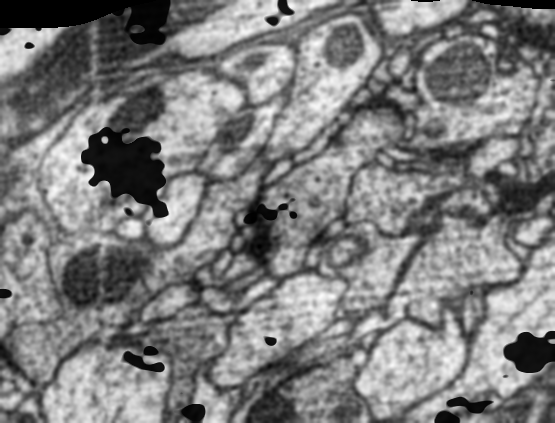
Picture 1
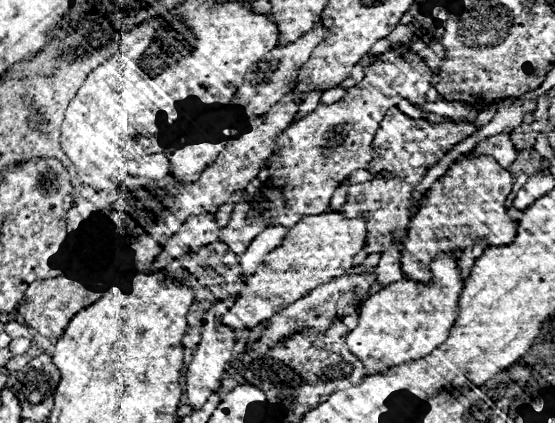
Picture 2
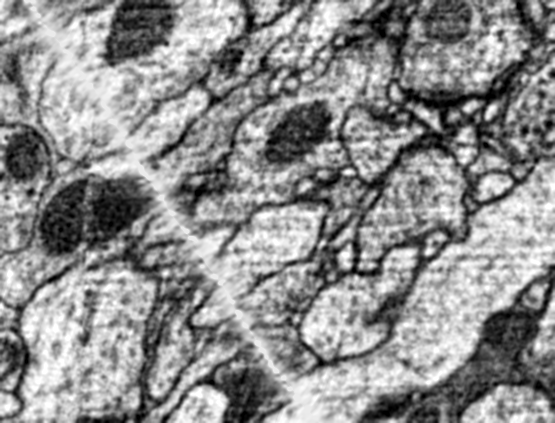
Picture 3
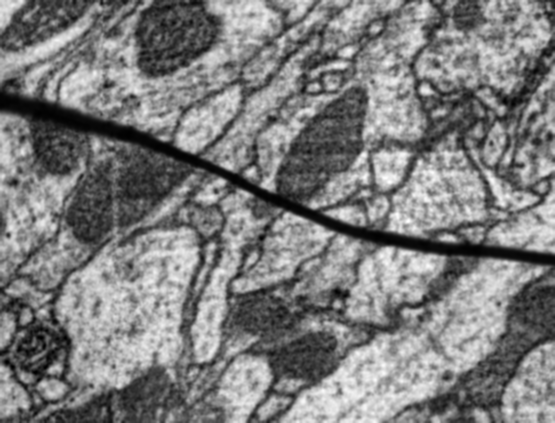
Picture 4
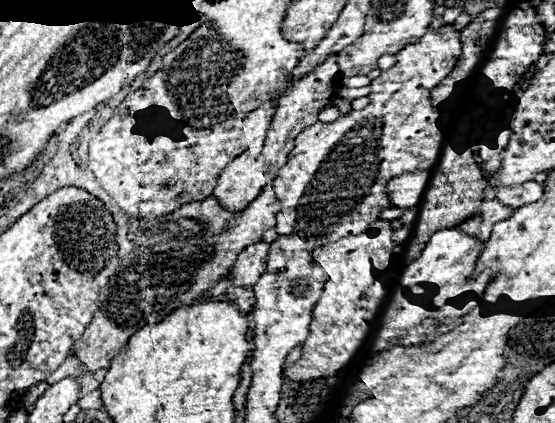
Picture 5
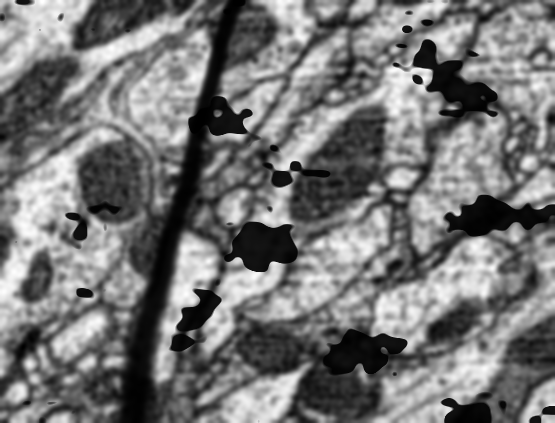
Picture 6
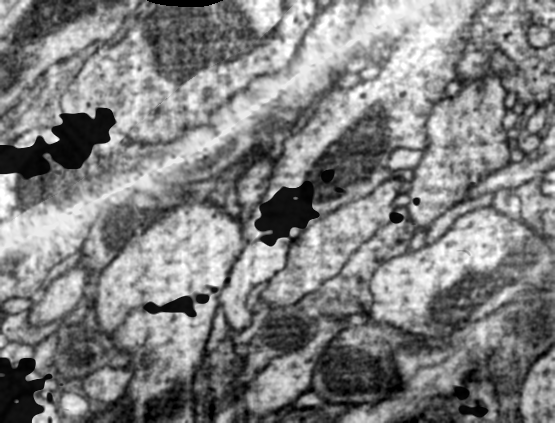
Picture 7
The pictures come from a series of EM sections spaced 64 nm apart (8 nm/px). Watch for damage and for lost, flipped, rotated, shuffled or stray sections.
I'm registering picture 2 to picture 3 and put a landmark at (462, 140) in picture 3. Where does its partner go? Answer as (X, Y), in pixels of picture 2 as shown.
(502, 139)

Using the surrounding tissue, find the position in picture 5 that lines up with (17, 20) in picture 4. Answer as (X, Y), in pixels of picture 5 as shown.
(42, 79)

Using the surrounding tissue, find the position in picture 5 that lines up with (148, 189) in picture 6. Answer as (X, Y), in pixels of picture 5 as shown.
(120, 241)

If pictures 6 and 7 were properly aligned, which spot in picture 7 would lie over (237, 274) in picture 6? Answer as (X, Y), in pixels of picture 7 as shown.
(249, 259)

